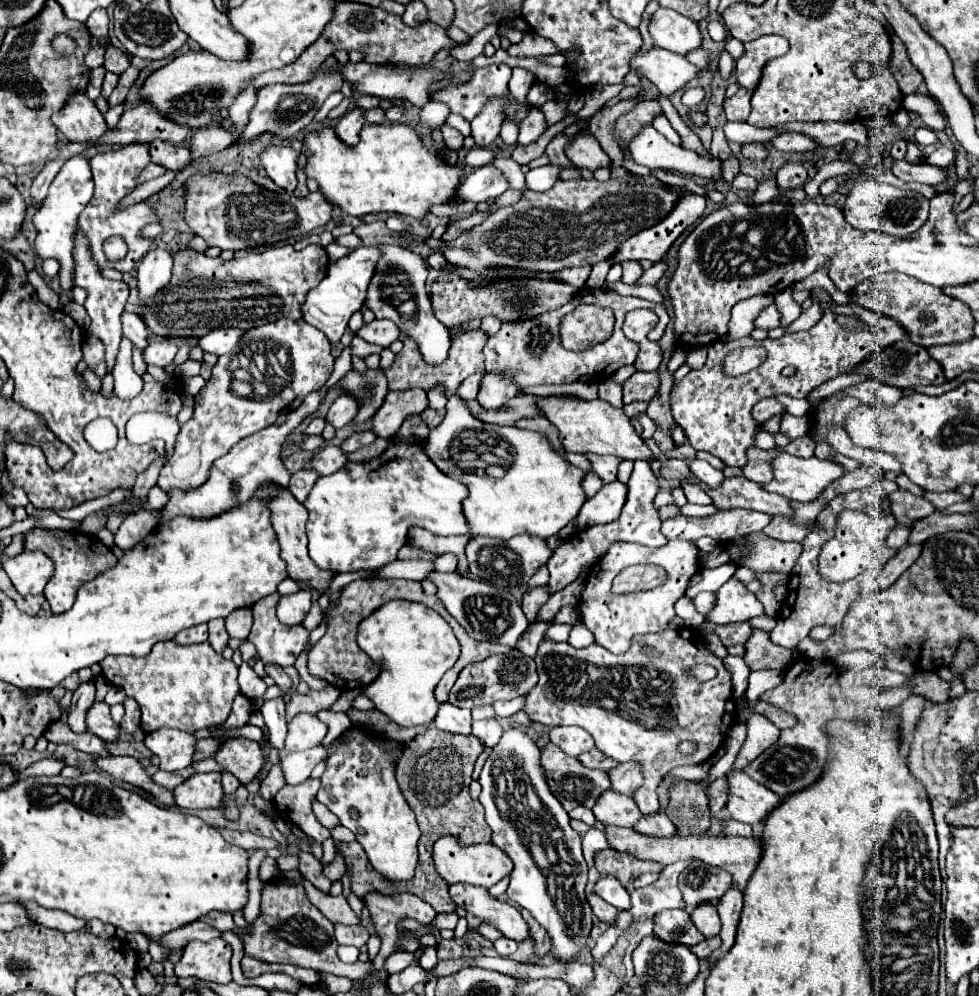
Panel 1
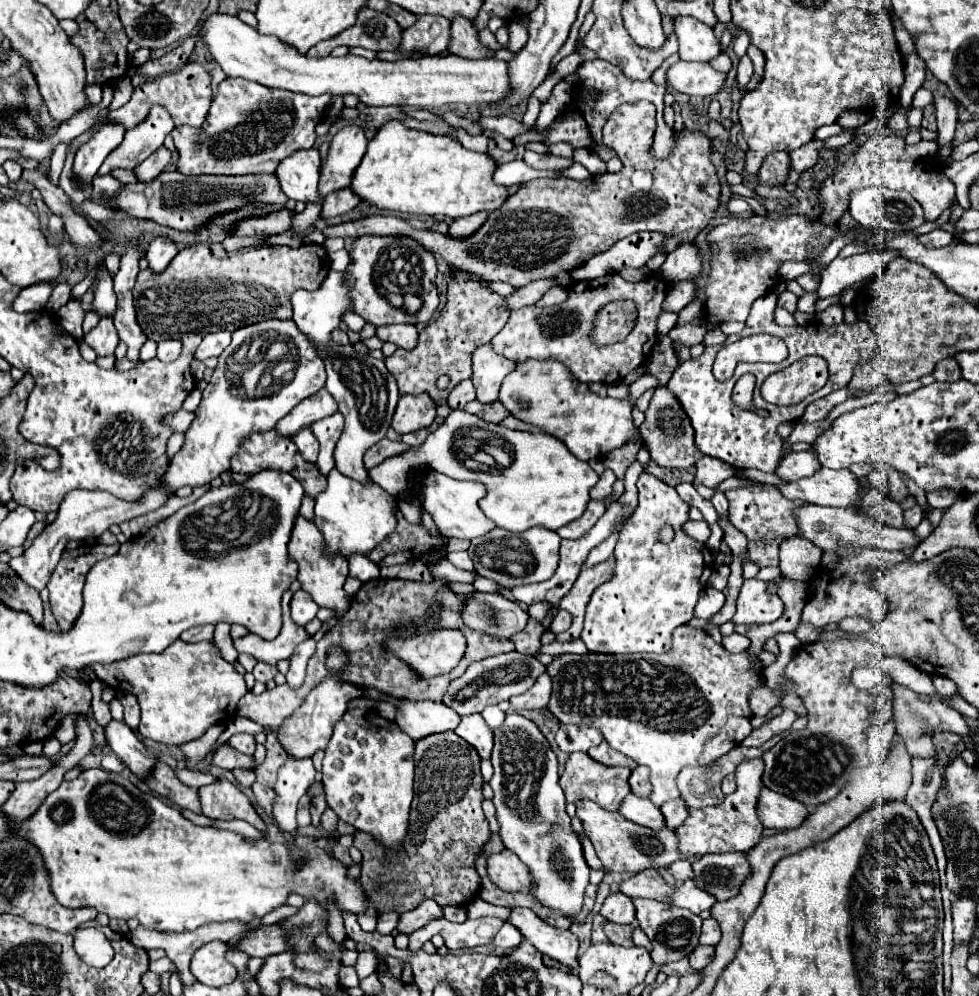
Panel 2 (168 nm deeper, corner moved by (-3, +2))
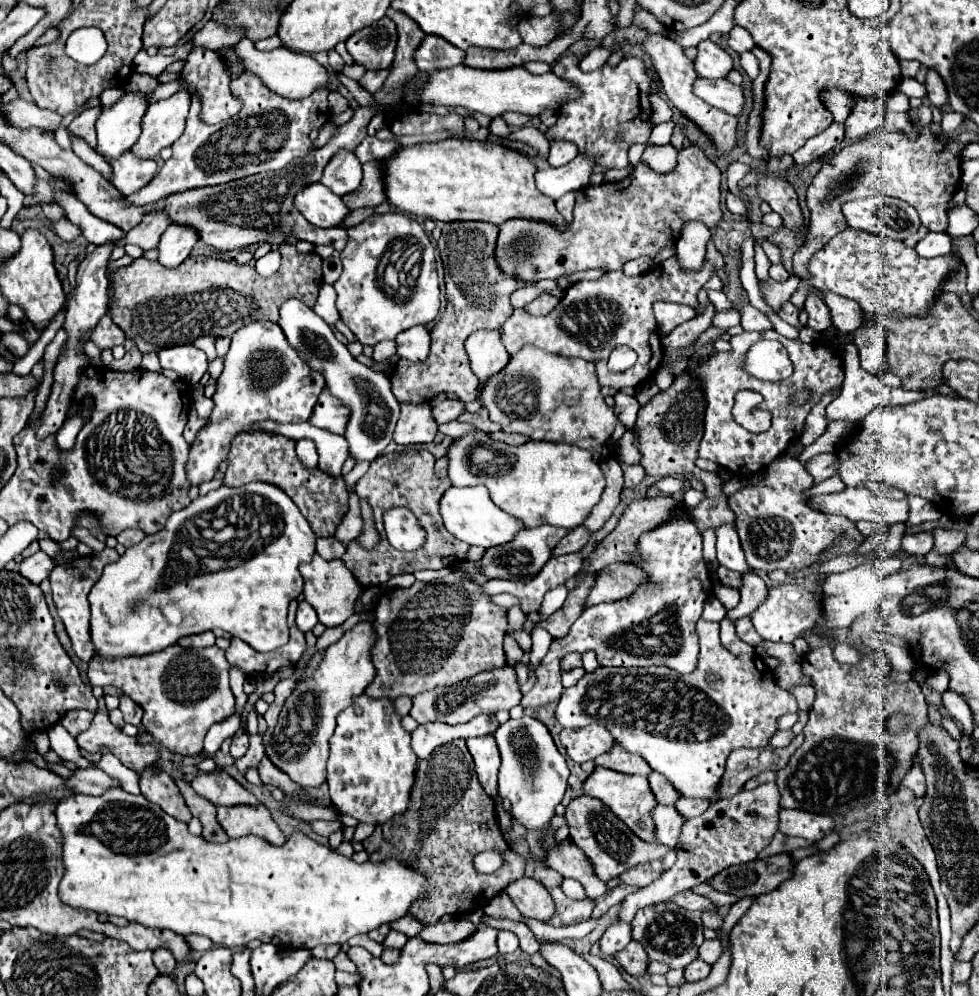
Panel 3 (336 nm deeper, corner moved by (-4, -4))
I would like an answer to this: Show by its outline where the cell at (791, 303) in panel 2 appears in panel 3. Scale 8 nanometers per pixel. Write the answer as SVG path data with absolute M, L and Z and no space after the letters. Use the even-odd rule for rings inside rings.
M844 229L810 257L808 279L800 279L800 287L790 301L802 310L812 287L824 291L828 289L832 293L854 299L864 311L864 325L860 325L852 333L852 343L858 347L860 367L872 375L878 375L882 369L886 369L886 331L884 327L876 327L870 323L874 319L900 315L926 317L930 305L936 301L942 289L942 283L958 271L958 265L960 261L952 253L924 259L916 253L916 249L906 247L902 241L866 231Z

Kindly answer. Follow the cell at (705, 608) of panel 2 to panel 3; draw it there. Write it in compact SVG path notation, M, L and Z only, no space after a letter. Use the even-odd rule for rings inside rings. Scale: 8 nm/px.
M712 597L712 599L706 601L706 607L704 607L704 615L702 617L708 619L708 621L720 621L726 613L728 611L724 609L724 605L716 597Z

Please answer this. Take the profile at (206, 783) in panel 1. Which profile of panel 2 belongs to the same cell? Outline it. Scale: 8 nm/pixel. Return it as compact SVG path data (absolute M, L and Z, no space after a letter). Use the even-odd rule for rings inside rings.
M217 779L211 785L199 787L199 801L201 813L211 819L243 819L259 831L265 831L265 823L255 813L249 799L227 779Z

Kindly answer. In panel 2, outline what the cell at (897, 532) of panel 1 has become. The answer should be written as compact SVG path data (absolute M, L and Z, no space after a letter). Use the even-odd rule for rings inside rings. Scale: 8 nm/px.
M915 505L915 507L907 509L903 515L905 515L905 525L911 527L911 529L915 529L921 523L921 519L923 519L923 509L919 505Z

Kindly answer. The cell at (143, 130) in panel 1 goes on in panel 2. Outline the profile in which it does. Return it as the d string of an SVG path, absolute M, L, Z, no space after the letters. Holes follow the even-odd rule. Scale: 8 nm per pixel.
M191 63L191 65L183 67L177 73L171 73L171 75L163 75L163 77L155 77L155 79L145 81L141 87L135 89L135 93L133 93L133 97L131 97L129 103L125 103L121 109L109 111L99 123L95 123L91 129L87 129L79 137L75 137L67 147L71 147L71 149L81 147L83 143L87 143L103 127L103 123L119 123L125 129L133 129L135 125L143 123L143 119L149 115L151 107L155 107L155 105L161 105L163 109L169 111L175 127L181 127L181 125L201 127L203 121L205 121L205 117L207 117L207 111L209 111L211 101L213 101L213 93L211 93L211 77L209 77L209 73L201 65Z

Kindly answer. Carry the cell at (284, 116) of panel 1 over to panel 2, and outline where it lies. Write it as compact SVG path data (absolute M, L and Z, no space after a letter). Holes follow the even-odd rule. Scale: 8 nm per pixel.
M225 79L219 85L219 93L211 103L211 111L205 119L203 129L207 131L207 141L203 143L203 149L195 149L197 141L197 129L193 127L175 127L171 131L175 147L179 151L179 165L177 169L183 175L259 175L259 173L273 173L275 167L279 165L279 159L285 159L291 155L291 151L297 149L307 149L313 147L315 143L315 123L321 121L323 111L329 103L331 95L319 95L319 97L309 97L303 93L289 93L289 97L279 97L279 101L273 97L273 91L265 85L259 85L255 81L247 79Z

